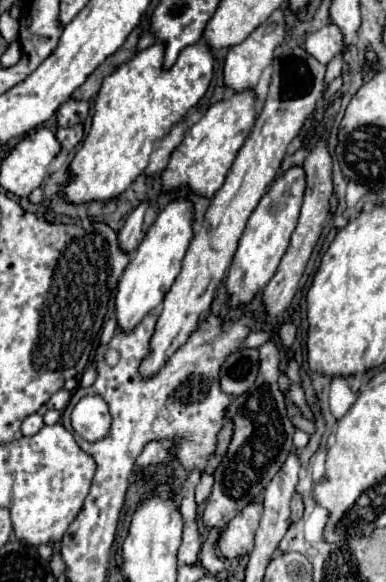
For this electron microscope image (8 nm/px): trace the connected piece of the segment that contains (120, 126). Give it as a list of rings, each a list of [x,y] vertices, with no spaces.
[[[198,42],[184,48],[168,72],[162,70],[162,58],[164,46],[154,44],[106,76],[94,104],[90,132],[68,168],[72,180],[62,188],[66,202],[108,202],[126,192],[146,170],[154,142],[162,140],[206,94],[214,66],[214,56],[206,44]]]

